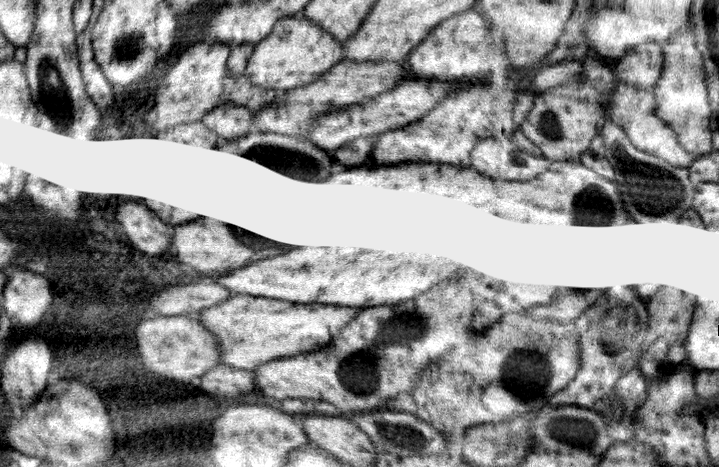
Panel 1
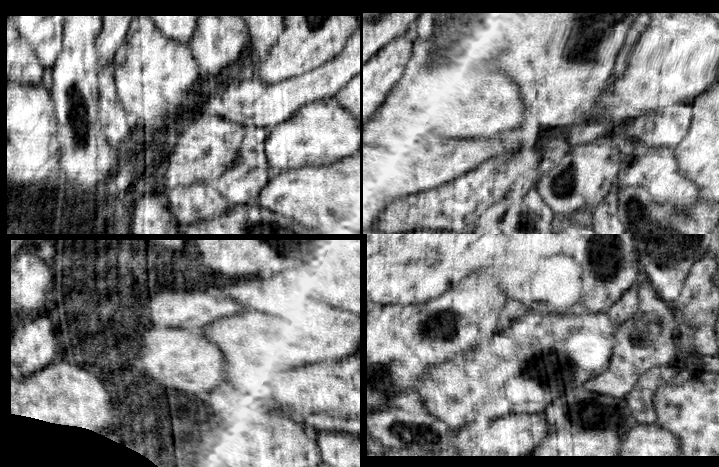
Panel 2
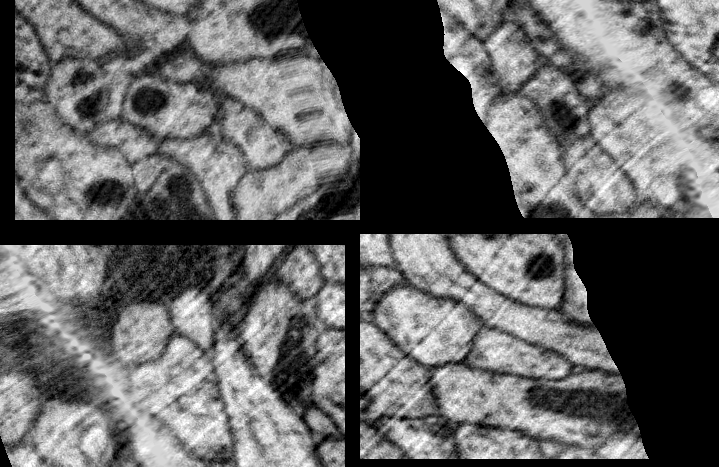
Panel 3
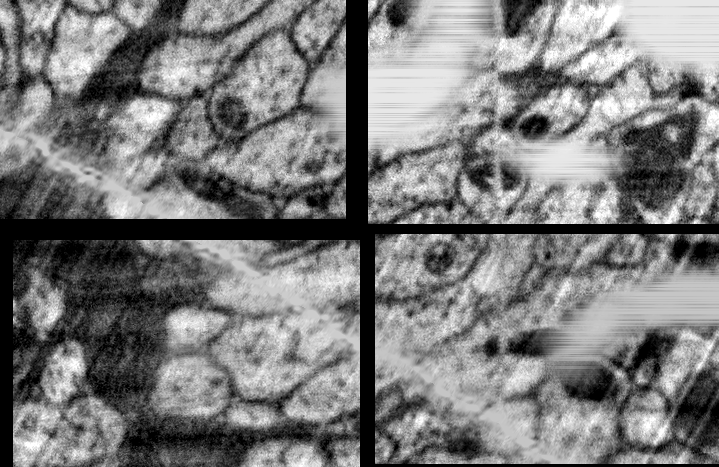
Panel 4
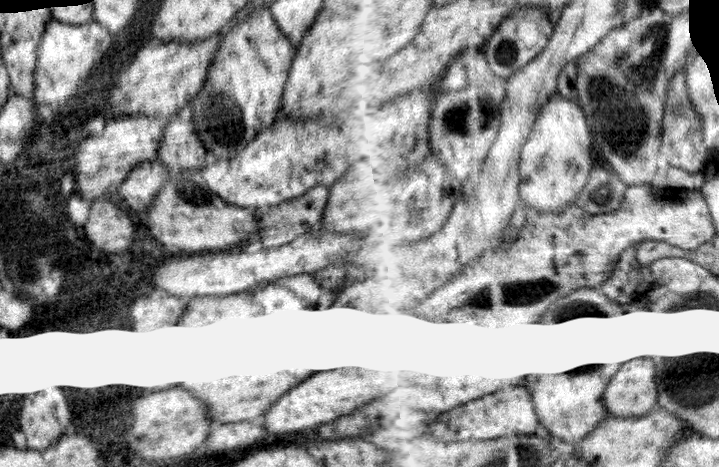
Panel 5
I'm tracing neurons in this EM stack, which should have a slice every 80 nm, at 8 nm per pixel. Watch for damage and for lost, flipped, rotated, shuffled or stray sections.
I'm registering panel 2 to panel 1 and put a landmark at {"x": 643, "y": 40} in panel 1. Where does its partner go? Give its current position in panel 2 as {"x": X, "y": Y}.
{"x": 679, "y": 103}

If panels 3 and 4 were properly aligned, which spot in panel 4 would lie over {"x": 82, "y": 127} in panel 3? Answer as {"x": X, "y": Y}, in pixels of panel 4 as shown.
{"x": 529, "y": 189}

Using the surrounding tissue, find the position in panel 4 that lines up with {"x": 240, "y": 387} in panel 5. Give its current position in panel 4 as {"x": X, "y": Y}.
{"x": 253, "y": 364}

